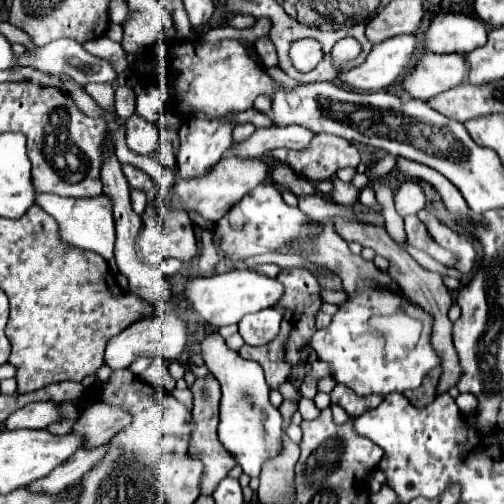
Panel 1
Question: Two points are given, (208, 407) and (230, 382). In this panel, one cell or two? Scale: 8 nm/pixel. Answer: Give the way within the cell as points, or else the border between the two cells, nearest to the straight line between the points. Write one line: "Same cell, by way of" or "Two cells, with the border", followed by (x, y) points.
Two cells, with the border (211, 374), (219, 381), (221, 387), (219, 425), (217, 428), (218, 439), (224, 446), (224, 449), (234, 456), (237, 464)

